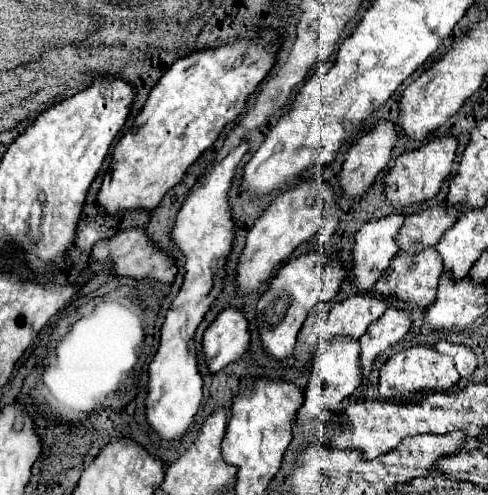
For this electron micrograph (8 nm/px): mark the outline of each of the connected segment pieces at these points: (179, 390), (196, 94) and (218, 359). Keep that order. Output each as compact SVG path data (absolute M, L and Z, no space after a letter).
M246 146L234 148L222 162L212 168L212 172L202 178L200 188L196 188L184 200L176 216L176 224L170 232L172 246L184 256L186 274L178 296L166 312L164 324L160 328L160 346L148 366L146 422L158 434L160 440L180 440L202 402L202 378L196 368L196 348L192 350L190 346L194 346L194 332L198 324L202 322L216 294L220 292L220 284L212 284L212 280L218 266L224 266L224 258L228 256L234 238L234 224L226 196L236 164L242 160L246 150Z
M264 30L260 40L238 40L176 60L152 86L132 128L118 140L96 206L106 214L154 210L164 194L182 180L188 166L216 142L224 126L242 114L246 98L274 64L278 50L278 44L270 44L274 38L272 30Z
M228 308L220 312L220 316L204 330L202 350L208 372L214 374L236 362L248 350L250 334L248 320L236 308Z

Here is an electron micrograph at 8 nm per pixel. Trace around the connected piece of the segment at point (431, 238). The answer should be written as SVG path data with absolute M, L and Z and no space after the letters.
M432 206L416 214L408 214L398 236L396 244L400 252L422 252L426 248L432 248L440 242L440 238L454 226L458 216L450 216L446 208Z

